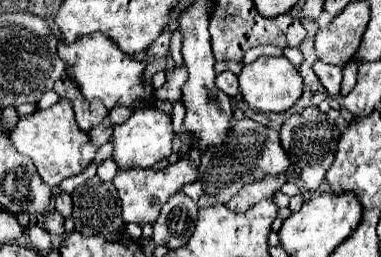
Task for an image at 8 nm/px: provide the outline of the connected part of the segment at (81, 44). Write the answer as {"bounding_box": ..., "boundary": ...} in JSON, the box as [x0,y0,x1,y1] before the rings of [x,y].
{"bounding_box":[59,33,165,109],"boundary":[[[95,33],[91,37],[83,37],[75,43],[63,43],[59,41],[59,57],[69,63],[69,75],[73,77],[73,81],[79,83],[81,93],[93,101],[93,99],[101,99],[101,103],[107,109],[113,109],[115,105],[123,105],[123,107],[135,107],[137,103],[153,103],[153,105],[163,105],[165,101],[159,101],[155,97],[155,87],[153,83],[143,79],[143,71],[145,65],[143,61],[133,59],[131,55],[125,55],[107,35],[103,33]]]}

